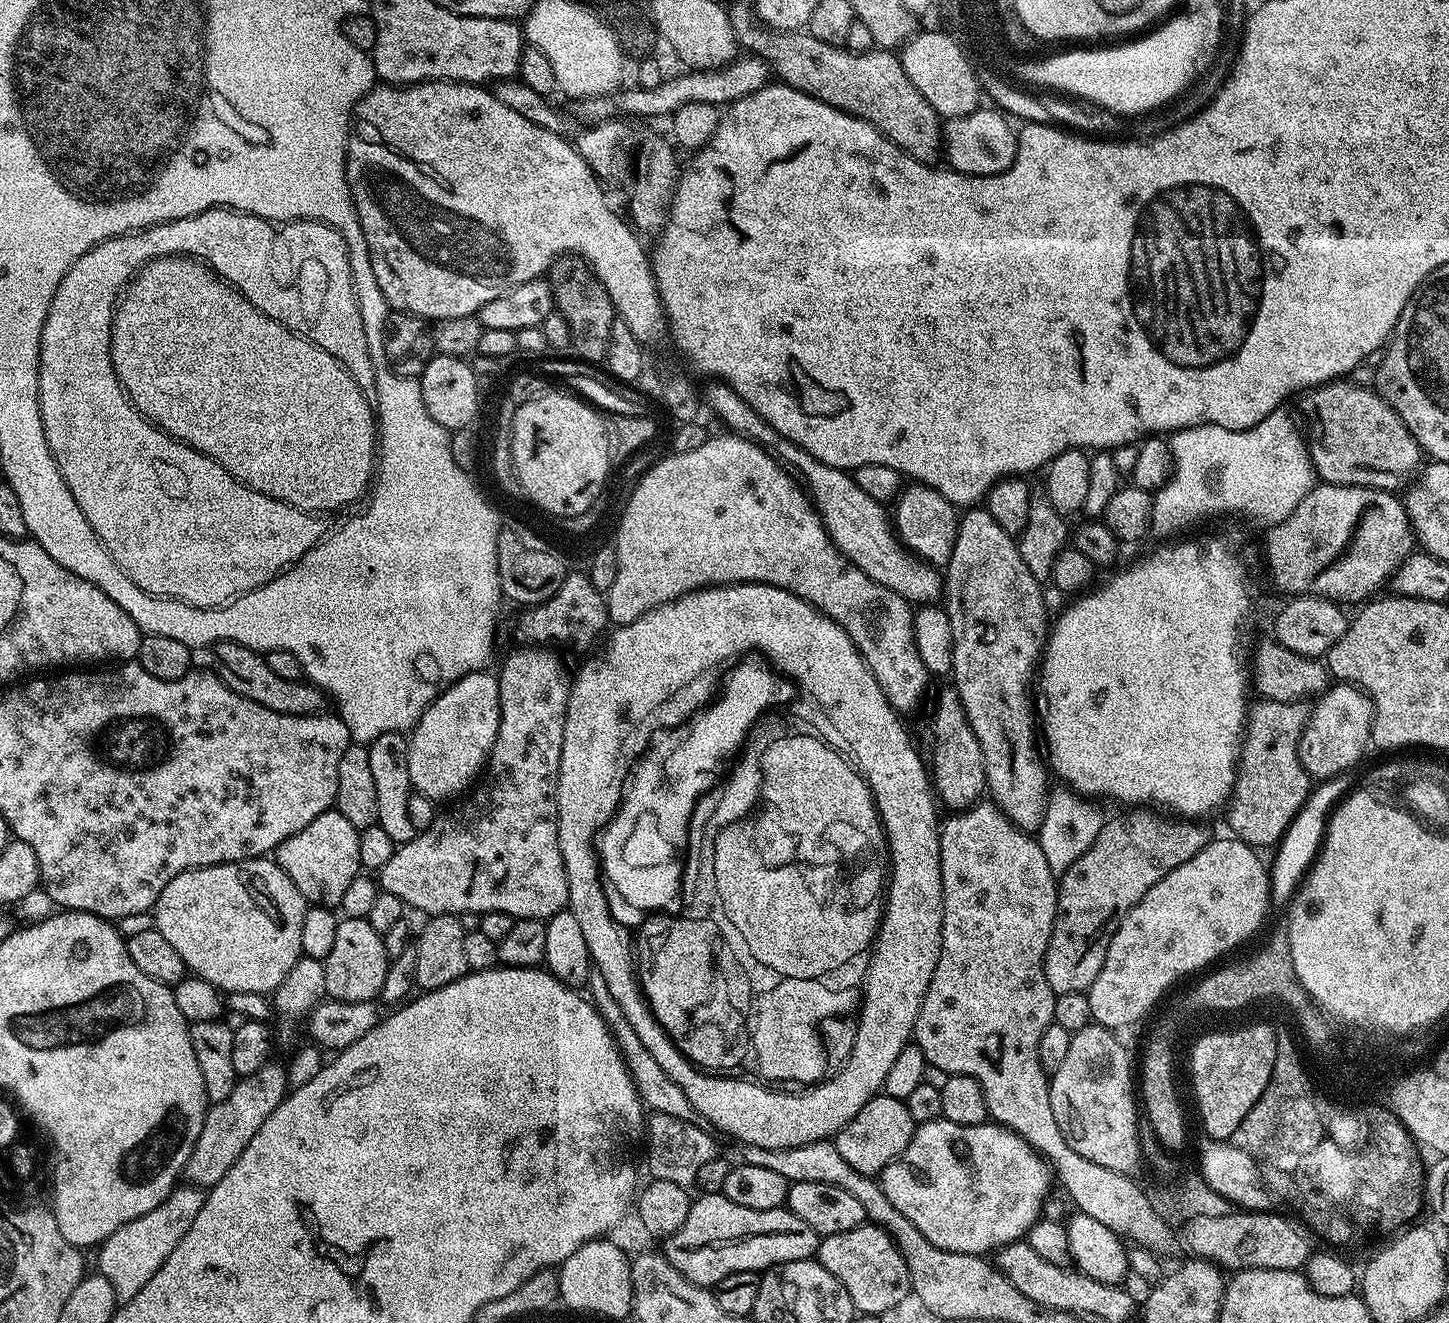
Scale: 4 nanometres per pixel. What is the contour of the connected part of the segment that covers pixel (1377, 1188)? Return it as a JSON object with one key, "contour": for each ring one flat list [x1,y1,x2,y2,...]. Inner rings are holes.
{"contour":[[1277,1031,1276,1057,1274,1058,1274,1070,1270,1074,1270,1082,1266,1082,1266,1090,1262,1094,1262,1098,1258,1098,1258,1102,1254,1102,1254,1106,1250,1110,1250,1114,1246,1114,1242,1126,1238,1126,1238,1130,1234,1130,1234,1134,1225,1140,1201,1139,1200,1166,1198,1166,1199,1174,1204,1177,1205,1182,1214,1191,1232,1201,1237,1207,1246,1209,1247,1211,1275,1211,1283,1208,1282,1206,1292,1206,1301,1212,1299,1215,1317,1233,1320,1231,1332,1244,1352,1244,1355,1240,1368,1240,1371,1236,1385,1235,1384,1237,1387,1237,1389,1234,1399,1233,1401,1229,1411,1225,1415,1221,1412,1219,1419,1214,1420,1207,1423,1209,1426,1204,1426,1164,1420,1161,1421,1149,1418,1147,1416,1141,1413,1140,1403,1122,1396,1117,1395,1112,1389,1110,1387,1107,1384,1107,1384,1109,1361,1106,1358,1108,1356,1114,1343,1116,1340,1112,1336,1112,1335,1108,1328,1107,1328,1104,1321,1103,1320,1100,1316,1099,1312,1092,1309,1092,1304,1076,1301,1076,1300,1071,1297,1069,1296,1060,1298,1057,1295,1053,1297,1045,1292,1040,1294,1040,1294,1036,1291,1031]]}

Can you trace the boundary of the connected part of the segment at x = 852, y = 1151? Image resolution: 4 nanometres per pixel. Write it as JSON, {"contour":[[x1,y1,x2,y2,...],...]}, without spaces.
{"contour":[[878,1094,870,1102,866,1102,866,1106,862,1106,862,1110,858,1110,858,1114,854,1114,850,1122,846,1122,846,1126,842,1126,842,1130,834,1137,834,1143,838,1154,842,1154,847,1164,858,1170,858,1174,876,1178,887,1164,897,1160,906,1150,916,1126,903,1100]]}

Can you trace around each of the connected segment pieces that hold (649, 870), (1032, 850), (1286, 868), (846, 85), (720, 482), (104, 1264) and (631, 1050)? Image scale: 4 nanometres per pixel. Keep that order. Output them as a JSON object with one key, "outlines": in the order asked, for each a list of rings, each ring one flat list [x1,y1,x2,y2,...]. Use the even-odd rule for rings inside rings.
{"outlines":[[[763,655,741,656,723,677,722,691,687,725,688,733,673,746,672,753,665,758,664,773,659,776,655,772,656,764,652,760,642,761,637,768,635,765,615,816,604,825,598,836,598,855,603,879,610,885,611,891,616,891,630,907,648,912,644,914,656,914,661,909,671,909,668,907,680,896,680,879,684,876,684,851,688,846,690,848,690,829,694,824,692,815,696,812,696,803,716,783,717,787,723,781,728,767,727,758,736,755,744,746,745,738,757,727,761,717,775,709,772,708,775,704,786,703,792,692,794,693,793,681,777,672]],[[977,802,971,808,965,808,959,814,952,814,948,821,939,825,940,834,940,869,942,870,942,902,944,903,944,921,942,922,942,942,940,943,940,957,938,966,934,970,934,978,930,978,930,986,924,995,924,1001,920,1007,920,1013,916,1019,916,1031,914,1043,922,1050,922,1054,930,1064,938,1066,938,1070,946,1070,950,1076,972,1076,982,1086,982,1094,986,1100,989,1117,1002,1128,1008,1128,1020,1136,1032,1149,1050,1165,1051,1171,1060,1179,1064,1192,1076,1203,1076,1212,1086,1214,1094,1218,1094,1222,1102,1222,1117,1236,1133,1245,1140,1245,1143,1248,1155,1249,1155,1244,1160,1244,1170,1233,1169,1224,1160,1217,1157,1205,1149,1200,1149,1193,1139,1188,1132,1181,1131,1175,1106,1170,1106,1166,1098,1166,1082,1154,1074,1154,1070,1146,1064,1141,1062,1130,1058,1130,1058,1122,1054,1122,1054,1110,1050,1110,1050,1094,1048,1085,1050,1083,1049,1073,1044,1071,1038,1058,1038,1042,1042,1034,1052,1023,1054,1014,1054,1002,1056,993,1053,992,1050,982,1046,982,1044,973,1044,955,1050,942,1050,934,1056,917,1056,893,1058,891,1058,876,1050,870,1050,862,1046,862,1046,854,1042,854,1042,846,1035,835,1024,832,1016,827,1011,820,1005,816,1004,811,997,804,991,802]],[[1341,774,1333,776,1330,780,1325,780,1319,785,1320,789,1313,791,1308,800,1292,820,1292,825,1288,827,1284,834,1284,839,1280,841,1275,849,1276,861,1270,864,1270,896,1281,906,1287,905,1292,897,1296,895,1296,889,1300,887,1301,880,1308,874,1308,869,1312,867,1312,861,1316,859,1324,842,1326,831,1326,821,1333,811,1334,805,1349,791,1349,777]],[[751,3,736,4,727,9,730,26,736,35,737,45,745,53,751,54,765,61,773,73,776,72,781,81,789,88,796,88,816,100,826,102,826,106,834,106,843,112,849,112,851,116,857,116,860,120,870,122,890,142,894,142,907,156,913,156,918,162,935,165,936,159,942,156,942,120,936,112,918,94,918,90,906,78,906,72,900,65,899,55,888,50,873,50,862,56,853,56,843,47,818,42,818,38,809,36,803,31,781,32,768,27,759,16]],[[713,435,702,446,698,446,698,450,668,454,665,460,658,461,637,482,636,489,633,490,632,497,629,498,628,505,624,508,624,517,620,520,620,529,616,532,616,540,614,539,614,547,618,554,618,575,614,578,614,586,610,586,610,590,606,593,609,621,616,626,629,624,642,618,642,614,646,614,671,600,677,600,679,596,685,596,687,592,697,592,700,588,715,588,721,584,769,584,802,598,806,603,814,605,822,614,826,614,831,620,838,622,838,626,842,626,846,630,846,634,850,634,854,646,868,663,868,668,882,686,882,690,893,708,903,710,903,708,914,707,924,696,924,687,927,686,928,680,930,681,930,674,926,670,926,666,922,666,922,660,918,658,918,652,914,646,913,605,898,594,894,594,894,590,890,590,886,586,878,586,878,582,866,578,866,574,862,574,862,570,858,570,858,566,850,563,845,558,844,553,839,552,832,545,832,539,828,536,828,532,825,530,816,509,813,508,811,500,799,487,796,489,792,485,793,477,781,467,773,455,765,451,761,445,751,440,745,440,742,436,723,435]],[[199,1186,187,1187,173,1188,172,1193,162,1203,150,1210,150,1214,142,1214,142,1218,126,1222,126,1226,114,1230,114,1234,110,1234,110,1238,99,1245,98,1272,114,1286,117,1301,134,1298,134,1294,138,1294,138,1290,142,1290,142,1286,146,1286,146,1282,150,1282,150,1278,158,1274,162,1262,170,1258,174,1246,182,1242,186,1230,190,1230,194,1218,198,1218,198,1210,202,1210,204,1205,205,1189]],[[592,968,588,972,586,995,598,1010,601,1018,608,1024,608,1029,612,1031,612,1036,615,1037,616,1044,619,1045,620,1052,624,1055,628,1072,631,1073,632,1080,636,1083,636,1089,644,1102,645,1109,658,1114,671,1114,673,1118,682,1118,682,1122,690,1122,698,1128,707,1129,708,1120,702,1118,702,1114,698,1114,698,1110,694,1110,694,1106,690,1102,690,1098,686,1098,682,1086,678,1086,678,1082,674,1082,674,1078,670,1078,670,1074,666,1074,666,1070,662,1070,662,1066,658,1066,658,1061,650,1055,650,1050,646,1050,642,1038,638,1038,634,1026,630,1026,630,1022,626,1022,626,1014,622,1014,622,1006,618,1006,618,998,611,996,604,975,596,968]]]}

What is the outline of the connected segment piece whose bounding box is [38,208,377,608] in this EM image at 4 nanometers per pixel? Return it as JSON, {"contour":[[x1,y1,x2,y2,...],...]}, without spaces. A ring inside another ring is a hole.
{"contour":[[211,208,205,212,194,214,190,218,178,218,165,224,155,224,152,228,141,228,140,231,130,232,127,236,115,236,109,240,103,240,101,244,95,244,86,254,82,254,82,258,78,258,78,262,74,262,74,266,70,266,70,270,62,278,62,282,50,302,50,310,46,314,46,322,42,326,42,338,40,339,38,402,40,403,46,442,50,446,50,454,54,454,54,462,58,462,58,470,62,474,66,486,70,486,70,494,74,494,74,502,78,502,82,514,86,514,86,522,90,522,90,530,94,530,94,534,98,534,98,538,102,542,102,546,106,546,110,558,114,558,114,562,118,562,120,569,142,590,146,590,151,596,165,596,171,600,180,600,183,604,190,606,223,608,225,604,235,600,237,596,243,596,246,592,261,588,263,584,279,576,284,569,297,564,309,550,316,547,324,539,326,529,324,529,324,524,320,521,323,519,319,515,303,512,300,508,270,498,258,490,248,488,242,481,234,479,223,466,211,460,206,454,194,450,189,444,176,440,156,427,155,424,151,424,129,400,127,392,120,384,112,361,112,318,116,314,122,293,132,283,136,273,141,272,152,260,161,260,164,256,187,256,207,264,225,284,232,285,244,299,249,300,262,314,278,321,291,332,297,332,300,336,304,336,317,348,326,350,326,354,333,356,348,371,350,378,354,378,354,382,362,390,362,394,369,398,377,395,376,371,374,370,374,362,370,358,370,346,366,346,366,330,354,294,348,247,338,230,325,224,319,224,316,220,293,220,277,226,273,221,251,216,249,212,237,212,231,208]]}

